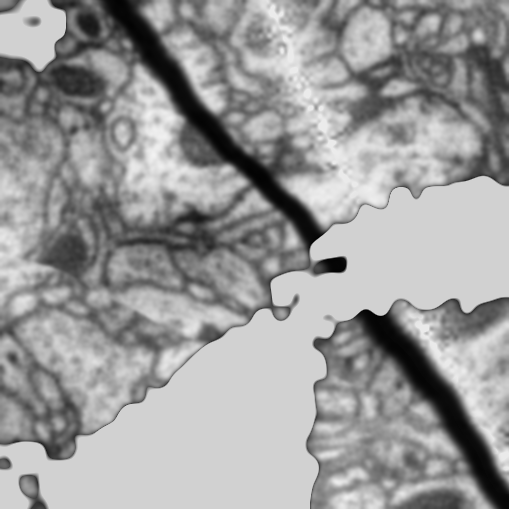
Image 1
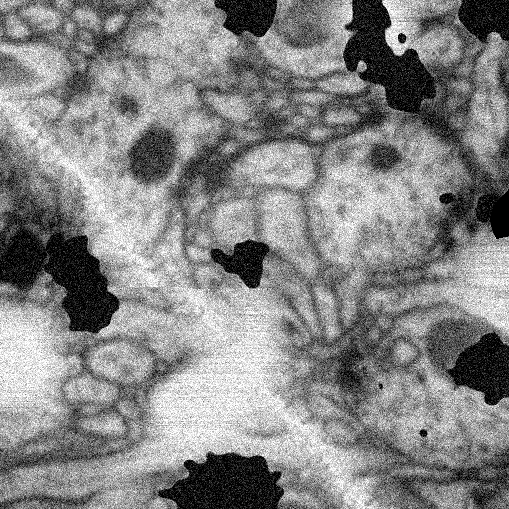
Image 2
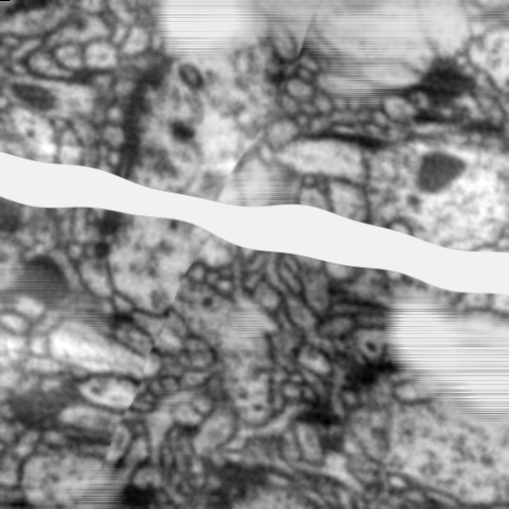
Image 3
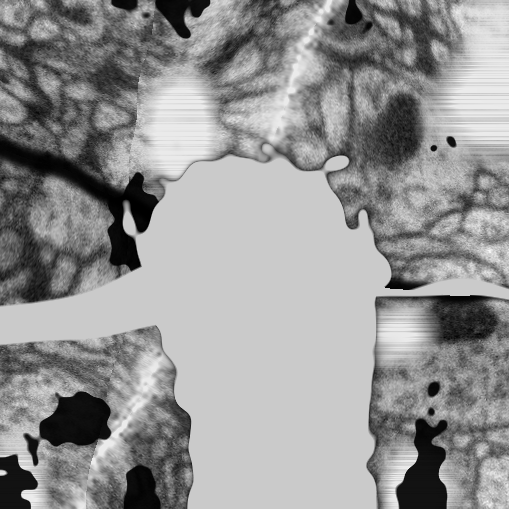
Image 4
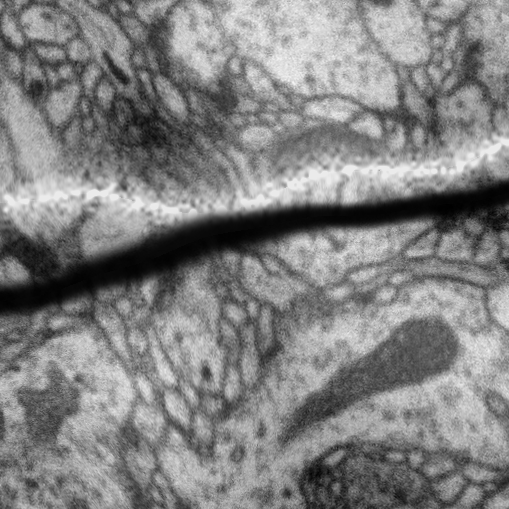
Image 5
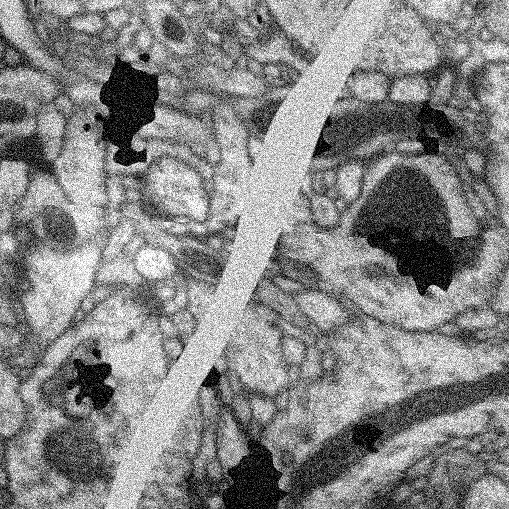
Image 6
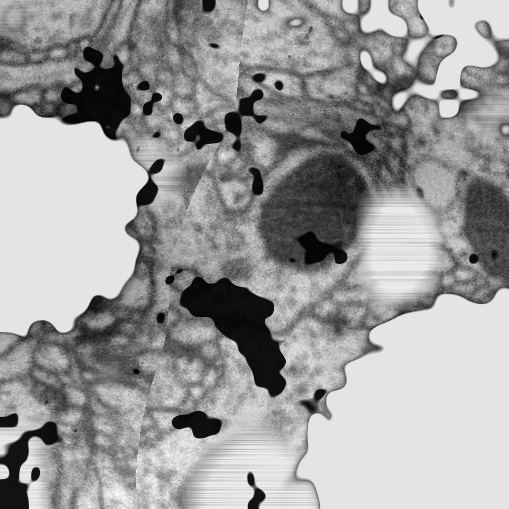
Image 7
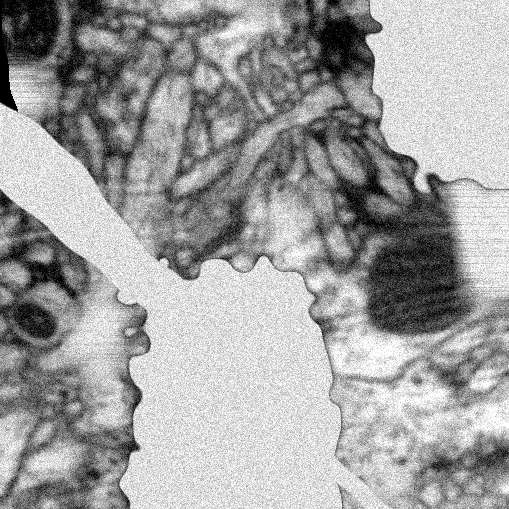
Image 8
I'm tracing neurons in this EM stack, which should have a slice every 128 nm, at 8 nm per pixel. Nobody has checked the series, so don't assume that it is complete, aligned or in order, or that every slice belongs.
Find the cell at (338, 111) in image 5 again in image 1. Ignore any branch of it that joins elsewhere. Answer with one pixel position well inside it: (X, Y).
(329, 71)

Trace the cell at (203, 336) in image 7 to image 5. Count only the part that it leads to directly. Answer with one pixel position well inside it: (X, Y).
(255, 278)

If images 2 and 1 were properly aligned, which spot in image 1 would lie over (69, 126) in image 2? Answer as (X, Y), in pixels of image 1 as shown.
(116, 130)

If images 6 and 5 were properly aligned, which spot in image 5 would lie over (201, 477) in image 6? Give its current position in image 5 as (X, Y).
(136, 472)

